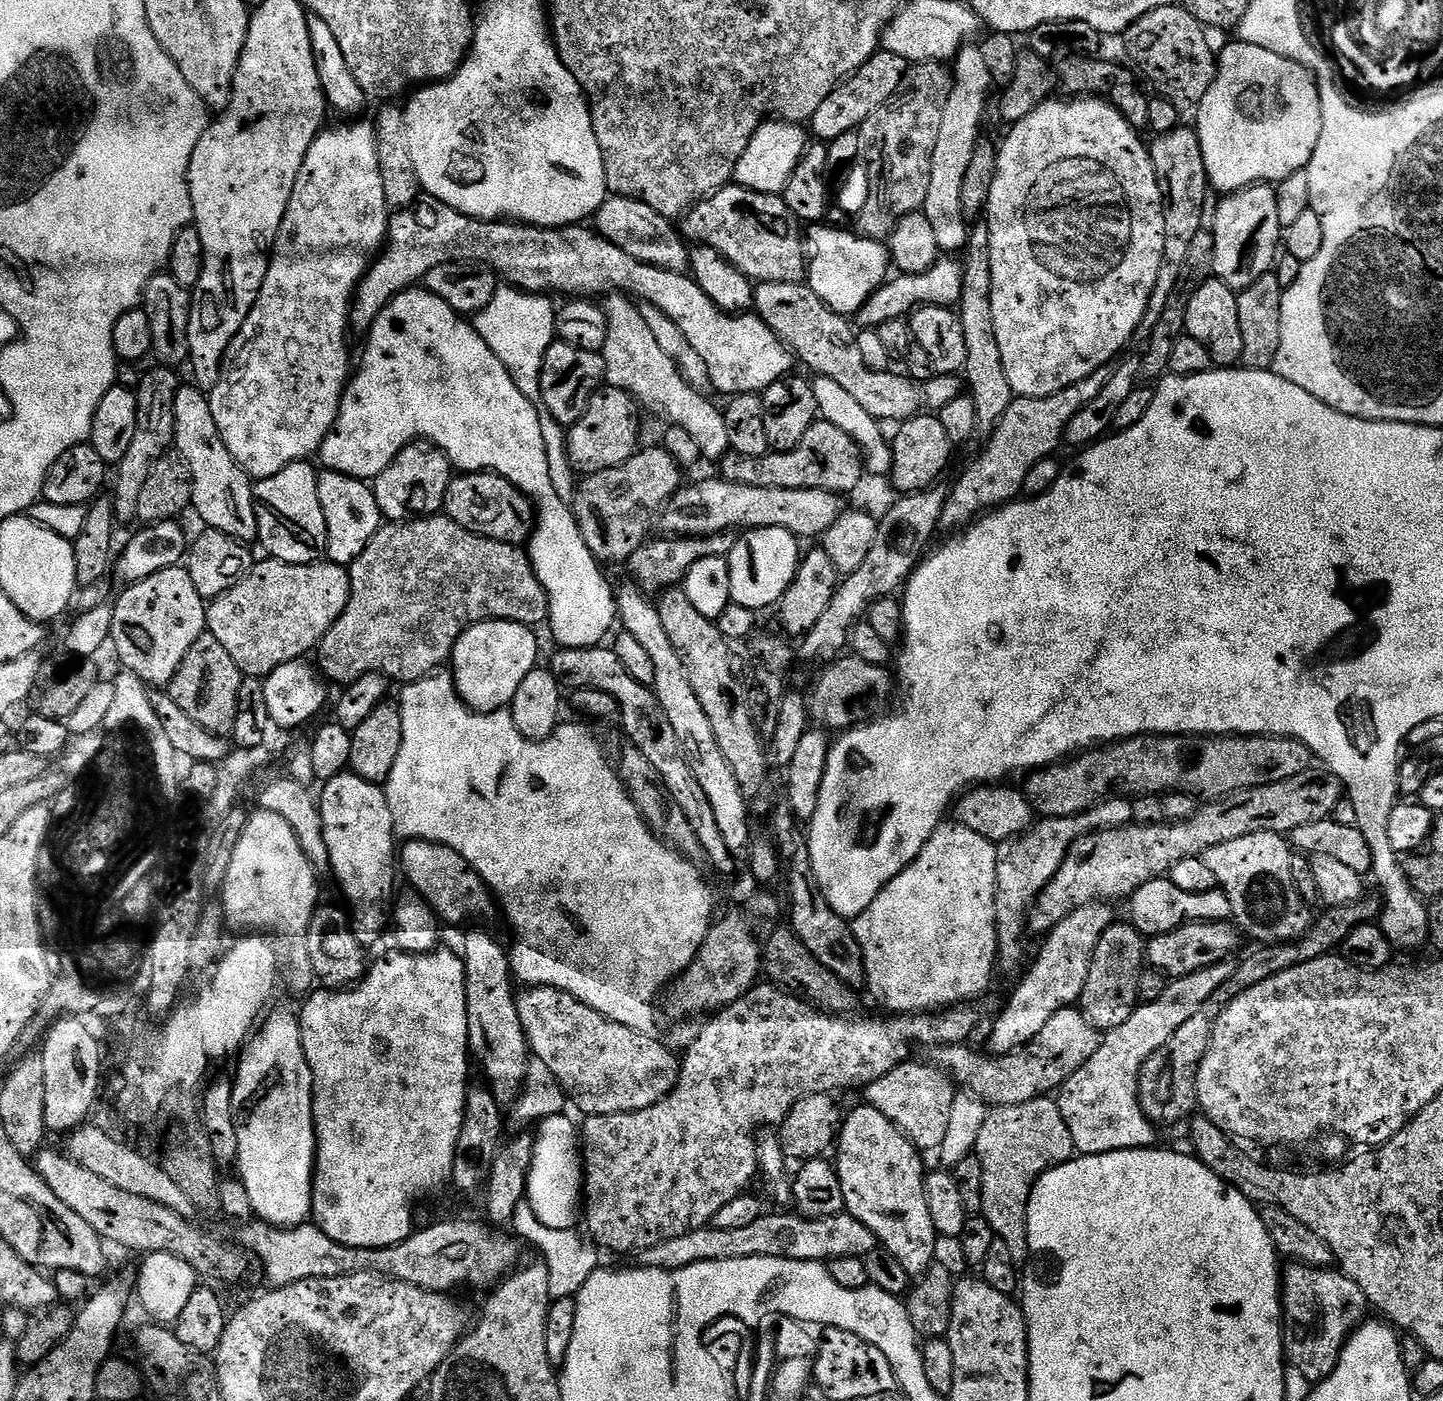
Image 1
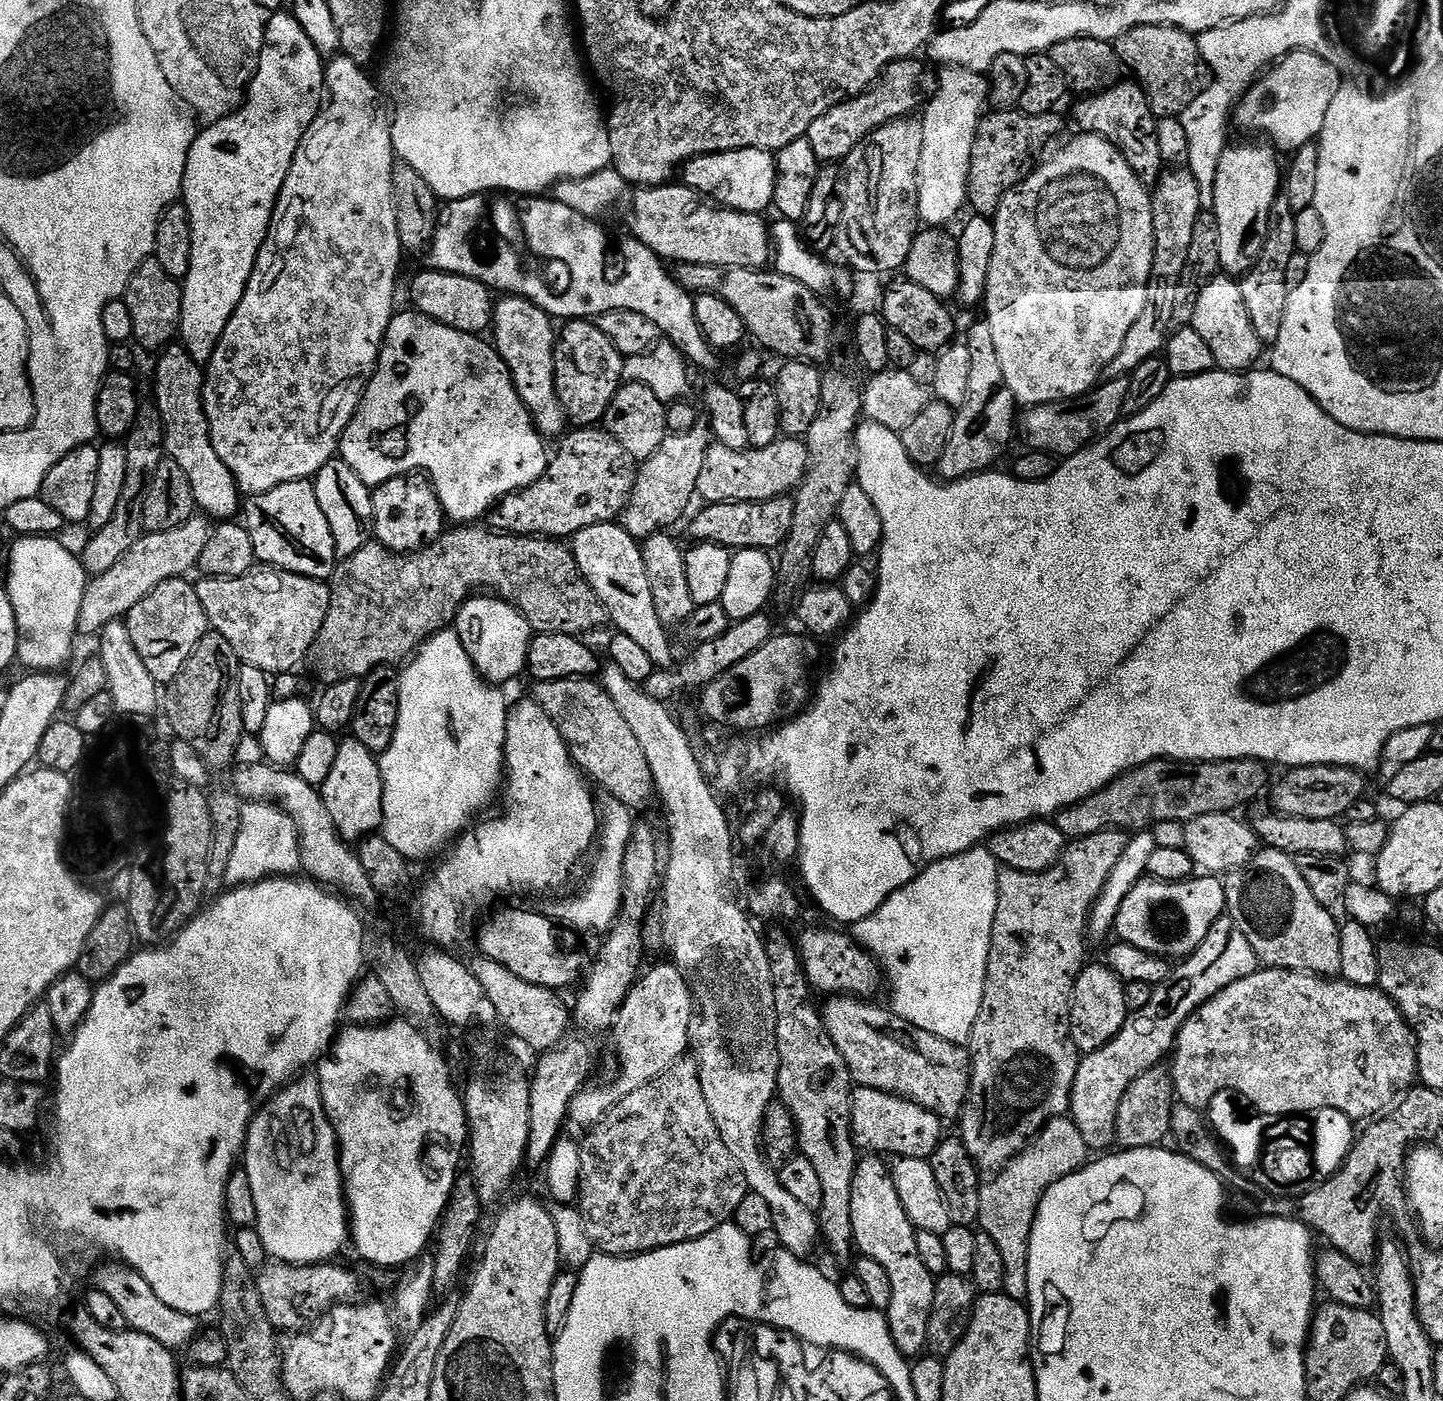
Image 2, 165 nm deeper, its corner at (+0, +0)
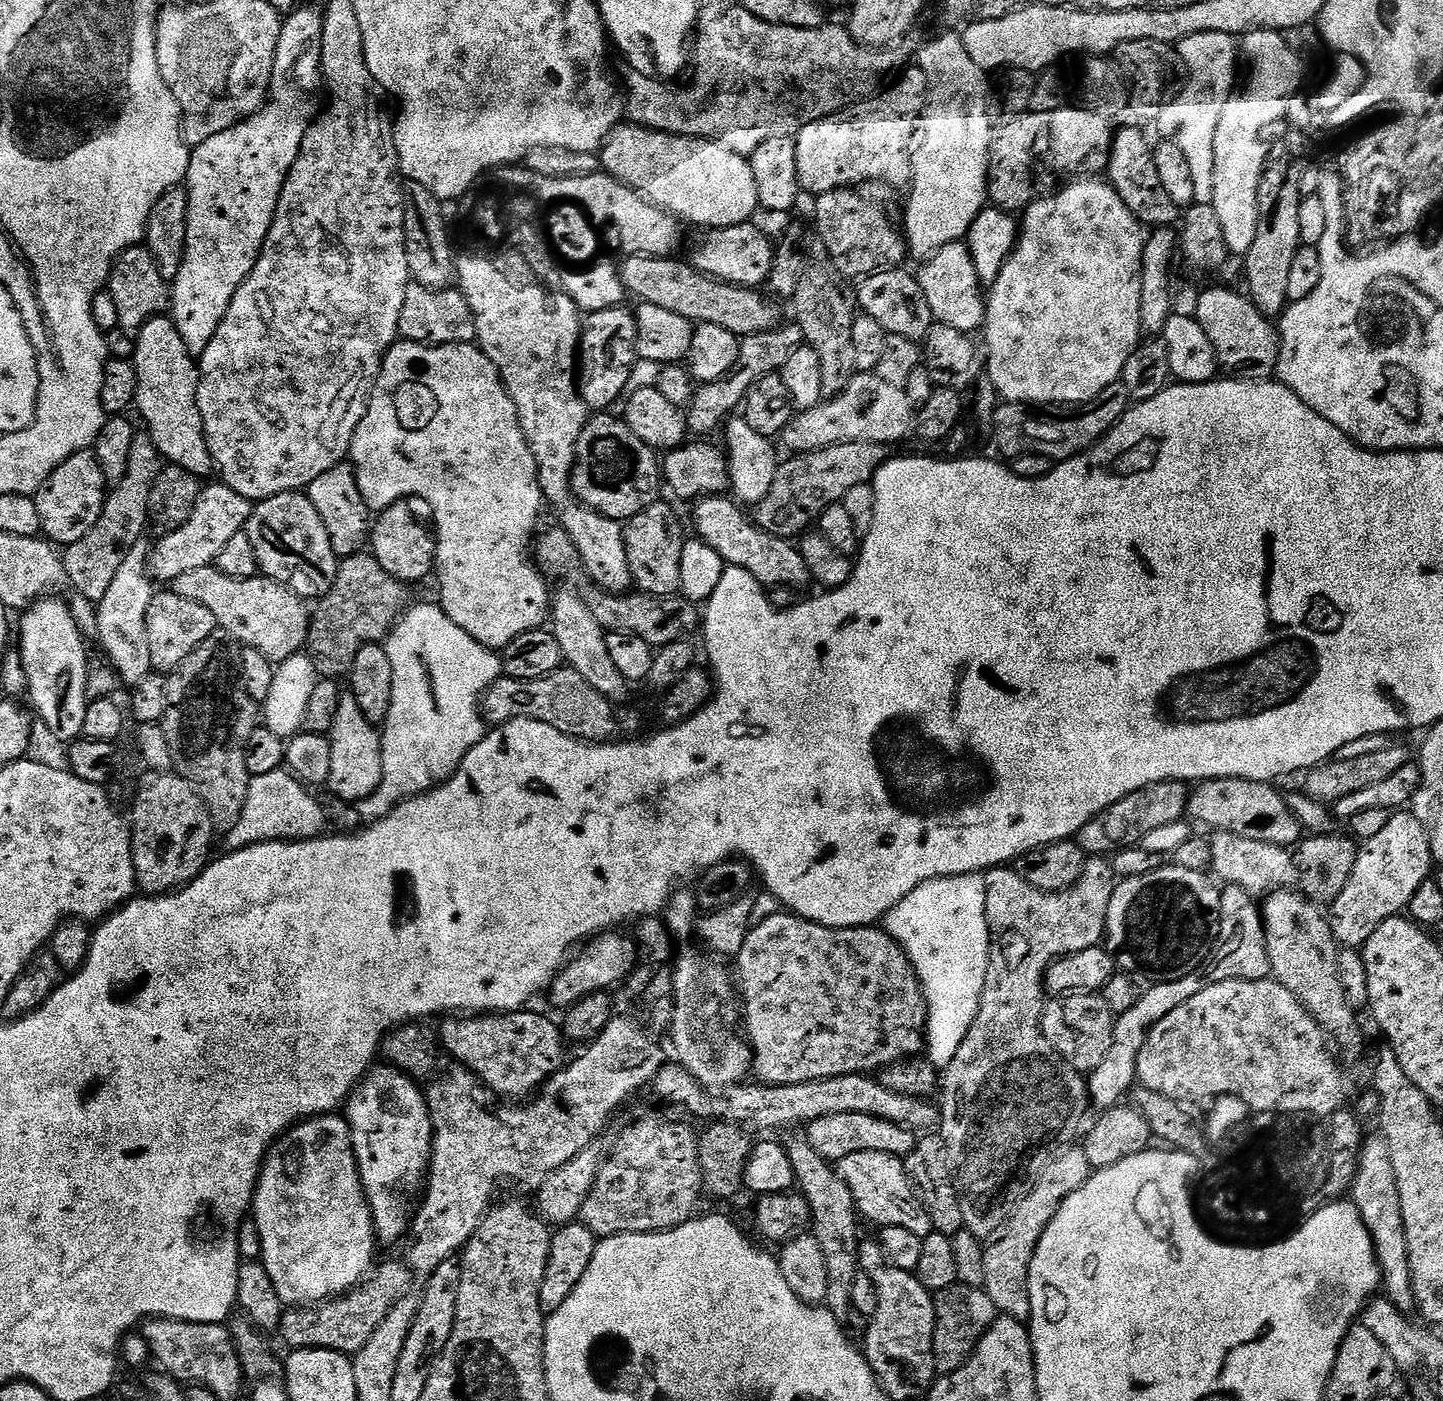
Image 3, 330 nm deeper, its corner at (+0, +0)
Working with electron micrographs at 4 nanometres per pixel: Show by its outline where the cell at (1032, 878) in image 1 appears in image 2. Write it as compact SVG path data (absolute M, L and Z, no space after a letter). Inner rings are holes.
M1106 828L1098 834L1090 834L1081 840L1071 841L1065 847L1062 863L1045 872L1019 872L1013 868L1001 867L998 874L998 910L994 914L994 930L990 942L990 958L986 966L986 986L982 994L982 1010L978 1010L978 1018L974 1018L972 1033L967 1042L967 1049L972 1057L972 1077L968 1083L968 1100L965 1102L962 1115L959 1117L959 1139L963 1140L966 1150L976 1167L984 1174L995 1174L1006 1167L1015 1156L1020 1155L1033 1140L1036 1139L1051 1120L1065 1115L1072 1106L1072 1087L1074 1078L1078 1074L1078 1066L1082 1054L1076 1049L1076 1043L1072 1041L1072 1023L1070 1022L1070 1010L1072 1009L1072 988L1076 985L1076 979L1080 977L1080 969L1085 967L1084 960L1084 936L1088 932L1088 919L1092 917L1092 907L1102 894L1106 886L1106 878L1118 866L1118 858L1122 858L1130 839L1127 831L1119 828Z

